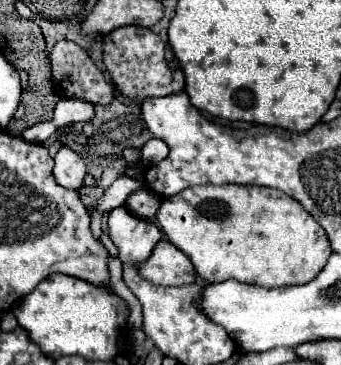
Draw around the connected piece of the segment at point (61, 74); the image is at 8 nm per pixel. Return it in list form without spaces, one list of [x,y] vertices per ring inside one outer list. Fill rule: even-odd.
[[[58,41],[50,51],[52,81],[58,93],[90,101],[94,105],[106,105],[112,101],[112,87],[104,81],[102,71],[92,63],[88,55],[82,55],[82,47],[72,41]]]

